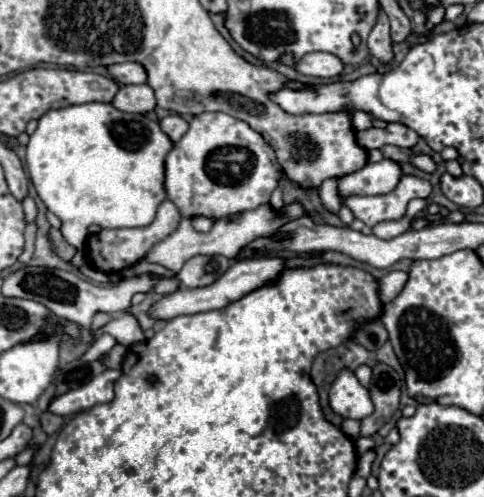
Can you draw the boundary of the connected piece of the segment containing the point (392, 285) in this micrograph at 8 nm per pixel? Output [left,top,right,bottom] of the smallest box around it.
[378,272,408,304]

